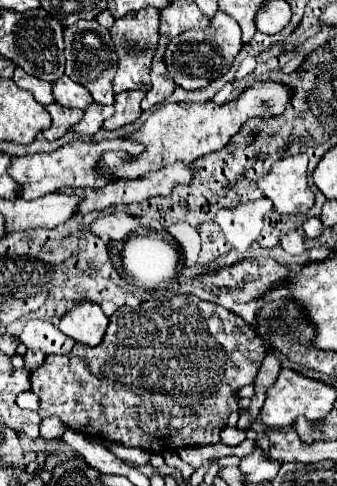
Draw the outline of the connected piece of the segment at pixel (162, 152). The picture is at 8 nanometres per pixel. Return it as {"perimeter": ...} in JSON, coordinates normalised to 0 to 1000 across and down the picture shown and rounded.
{"perimeter":[[[754,171],[700,208],[671,212],[671,216],[635,216],[629,208],[558,212],[558,216],[552,212],[540,212],[540,216],[534,212],[487,212],[469,228],[445,233],[445,241],[433,245],[421,265],[409,265],[374,282],[380,290],[421,294],[433,302],[427,315],[415,315],[409,323],[380,323],[374,311],[303,315],[303,327],[297,327],[303,340],[291,344],[291,352],[303,360],[326,360],[326,364],[338,364],[338,372],[350,372],[350,368],[415,368],[433,356],[469,352],[522,331],[570,335],[617,315],[653,311],[688,286],[688,278],[706,274],[706,265],[718,261],[718,253],[730,245],[831,237],[843,228],[855,204],[861,204],[861,183],[849,175]]]}

